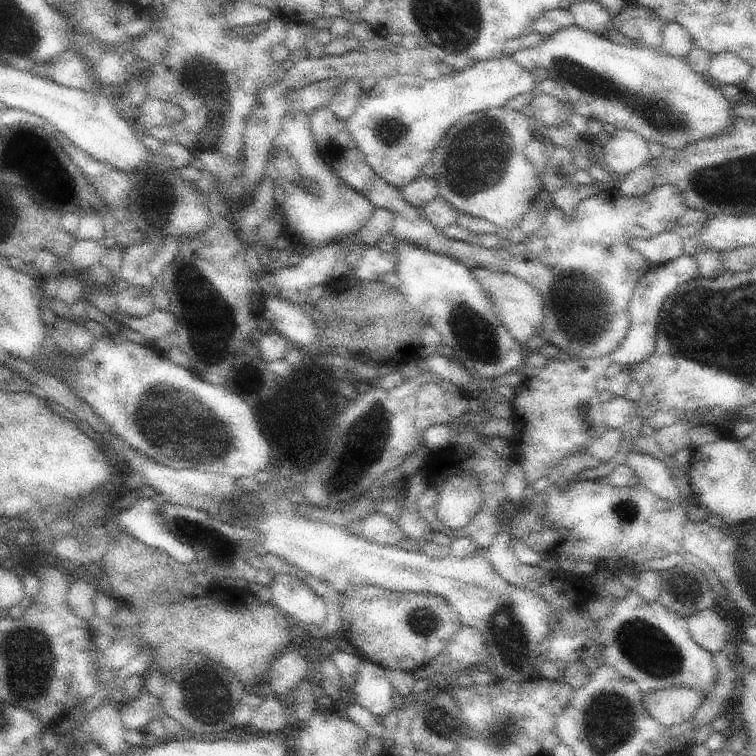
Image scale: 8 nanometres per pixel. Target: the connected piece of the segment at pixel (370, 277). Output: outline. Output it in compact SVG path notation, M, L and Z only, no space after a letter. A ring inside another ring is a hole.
M371 246L371 248L363 250L359 264L353 268L353 274L355 274L353 278L361 280L361 282L381 280L379 276L395 272L395 262L397 262L395 252L385 254L385 252L381 252L379 246Z

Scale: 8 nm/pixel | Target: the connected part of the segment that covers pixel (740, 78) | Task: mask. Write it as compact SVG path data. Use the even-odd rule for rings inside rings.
M721 52L713 56L711 66L707 70L707 78L715 86L735 84L737 88L743 88L749 74L751 74L751 66L733 52Z

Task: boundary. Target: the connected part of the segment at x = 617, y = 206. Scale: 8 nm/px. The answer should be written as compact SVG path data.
M317 108L309 114L309 126L313 132L313 138L319 146L319 152L323 154L323 158L331 164L331 168L353 188L359 190L375 208L383 208L395 214L393 218L393 230L391 236L395 238L403 238L409 242L415 242L417 246L423 246L427 250L433 250L437 254L445 254L457 262L461 262L463 266L467 266L469 270L473 268L487 268L493 272L501 272L501 274L515 274L519 278L523 278L527 284L531 284L539 296L543 298L543 328L541 328L541 338L553 346L557 346L561 352L571 354L571 358L601 358L601 356L611 356L621 342L627 336L629 324L631 324L631 316L629 316L629 300L631 294L639 282L639 278L647 272L649 268L649 260L641 254L635 252L631 248L631 240L641 238L641 240L651 240L653 236L659 236L663 232L671 232L677 222L681 220L681 216L689 210L681 190L677 190L671 184L653 188L647 196L641 198L631 198L621 194L621 190L611 188L599 194L593 194L591 198L579 202L579 206L575 208L575 214L571 218L565 218L561 208L551 206L549 214L543 222L543 226L527 238L527 242L515 246L511 244L509 248L485 248L485 246L475 246L475 244L467 244L467 242L459 242L449 238L443 230L437 230L427 218L425 214L411 206L403 194L399 192L399 188L387 184L383 178L379 178L379 174L375 174L375 170L365 162L365 156L361 154L359 146L355 144L355 140L351 138L347 124L343 120L339 120L329 108Z

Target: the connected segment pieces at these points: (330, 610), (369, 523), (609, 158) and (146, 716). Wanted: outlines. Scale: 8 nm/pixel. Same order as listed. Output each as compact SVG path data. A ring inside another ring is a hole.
M309 576L305 582L323 600L323 604L327 608L327 620L321 626L321 630L325 634L325 640L327 640L329 636L333 636L343 626L341 624L341 592L337 588L333 588L329 582L323 582L321 578Z
M371 514L361 528L361 536L367 538L369 542L377 542L381 546L397 546L405 534L399 528L399 524L385 514Z
M615 130L607 146L603 146L603 162L615 180L623 180L633 170L645 166L651 160L647 152L647 140L633 130Z
M143 690L135 700L119 700L119 708L121 708L121 722L127 730L135 728L145 732L145 726L151 720L165 718L161 700L149 694L147 690Z

